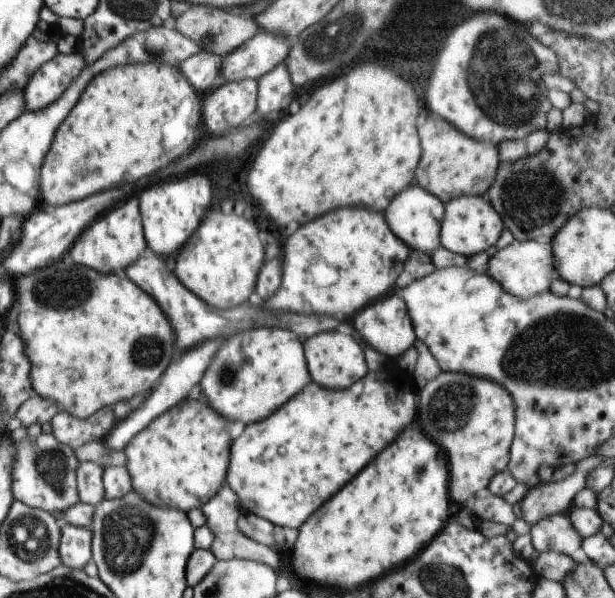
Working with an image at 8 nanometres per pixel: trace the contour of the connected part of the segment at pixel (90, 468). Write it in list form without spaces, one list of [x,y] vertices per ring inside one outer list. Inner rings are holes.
[[[92,461],[78,462],[76,482],[81,503],[96,506],[104,499],[103,472],[104,467],[98,463]]]

